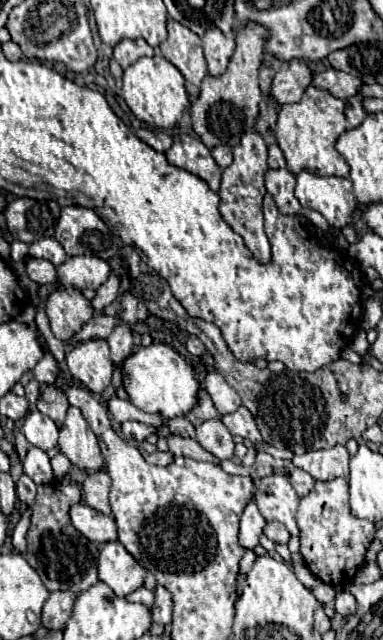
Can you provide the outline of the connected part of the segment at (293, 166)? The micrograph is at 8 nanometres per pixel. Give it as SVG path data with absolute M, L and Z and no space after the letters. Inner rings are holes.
M308 86L300 102L280 106L280 112L278 112L276 142L284 152L286 168L292 174L298 174L300 170L312 170L314 174L324 174L324 176L348 176L350 166L338 154L334 144L344 130L352 130L360 126L364 118L366 118L366 112L358 96L340 100L328 94L326 90L316 90L314 86Z

